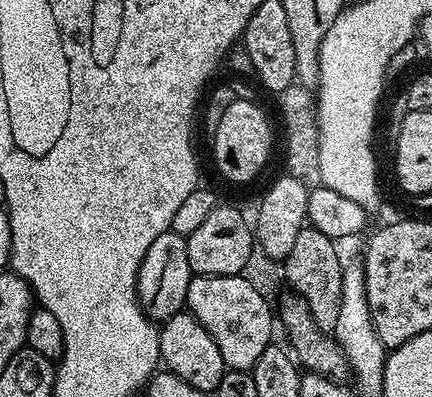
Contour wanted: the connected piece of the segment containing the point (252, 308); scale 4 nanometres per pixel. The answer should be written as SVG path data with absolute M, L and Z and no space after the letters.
M191 275L186 308L212 334L212 342L220 346L227 369L253 369L256 358L272 342L270 336L276 328L276 316L270 313L271 301L245 280L243 276L196 276Z

